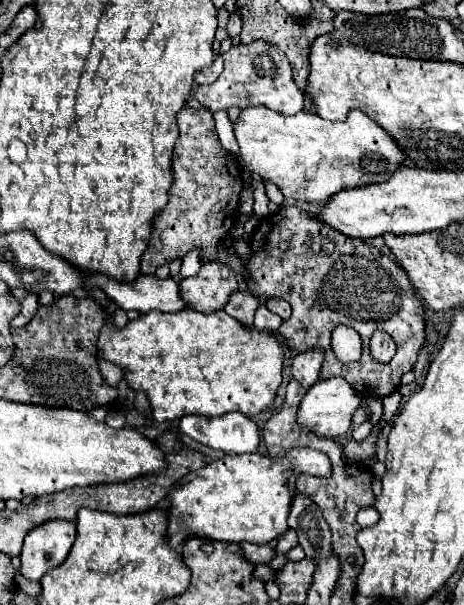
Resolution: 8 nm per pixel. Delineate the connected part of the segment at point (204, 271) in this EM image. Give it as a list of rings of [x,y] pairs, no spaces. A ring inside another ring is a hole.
[[[209,261],[201,265],[197,275],[185,277],[179,283],[179,291],[189,307],[201,313],[211,313],[225,307],[229,295],[237,291],[237,279],[227,265]]]

